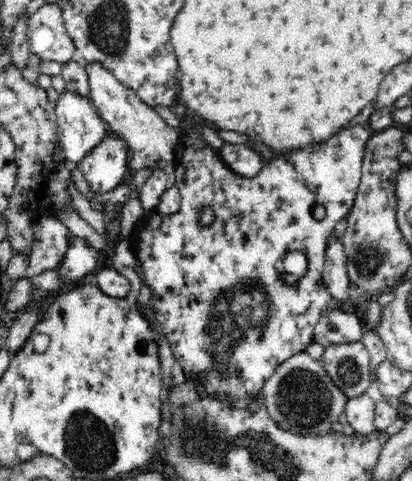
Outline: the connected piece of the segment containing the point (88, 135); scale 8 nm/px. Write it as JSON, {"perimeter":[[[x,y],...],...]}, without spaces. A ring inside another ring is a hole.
{"perimeter":[[[67,91],[65,94],[60,95],[55,103],[55,113],[58,142],[63,150],[62,155],[65,156],[66,161],[80,164],[107,137],[107,122],[99,115],[99,112],[87,97]]]}

